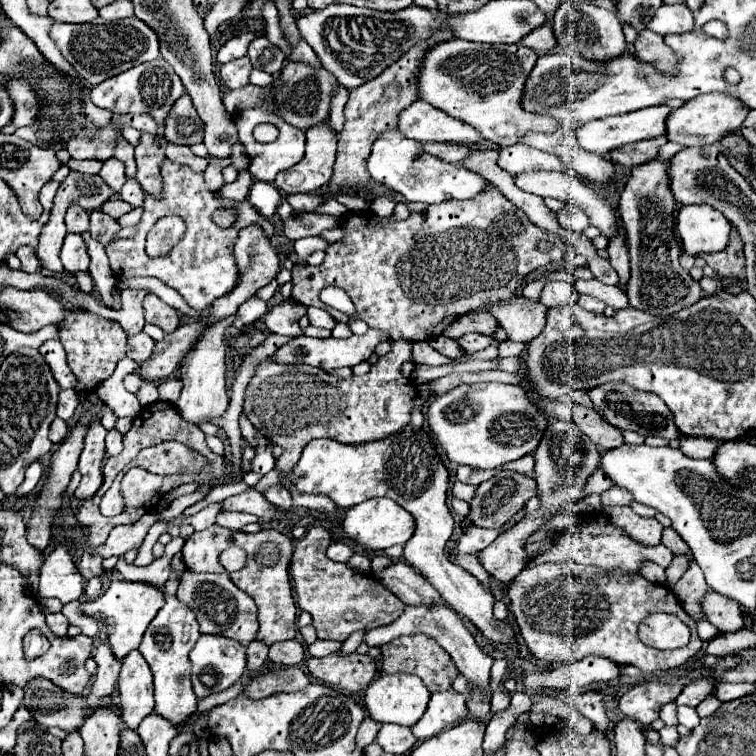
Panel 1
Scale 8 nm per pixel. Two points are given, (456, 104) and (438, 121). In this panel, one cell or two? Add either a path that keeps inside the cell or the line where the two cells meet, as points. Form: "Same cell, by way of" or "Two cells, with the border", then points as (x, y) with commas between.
Two cells, with the border (421, 100), (473, 127)

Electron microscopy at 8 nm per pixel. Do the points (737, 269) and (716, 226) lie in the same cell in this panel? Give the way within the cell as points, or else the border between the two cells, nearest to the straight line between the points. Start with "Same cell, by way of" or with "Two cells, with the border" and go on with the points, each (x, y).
Two cells, with the border (699, 256), (700, 254), (711, 254), (725, 249), (730, 239), (730, 230), (732, 226)

